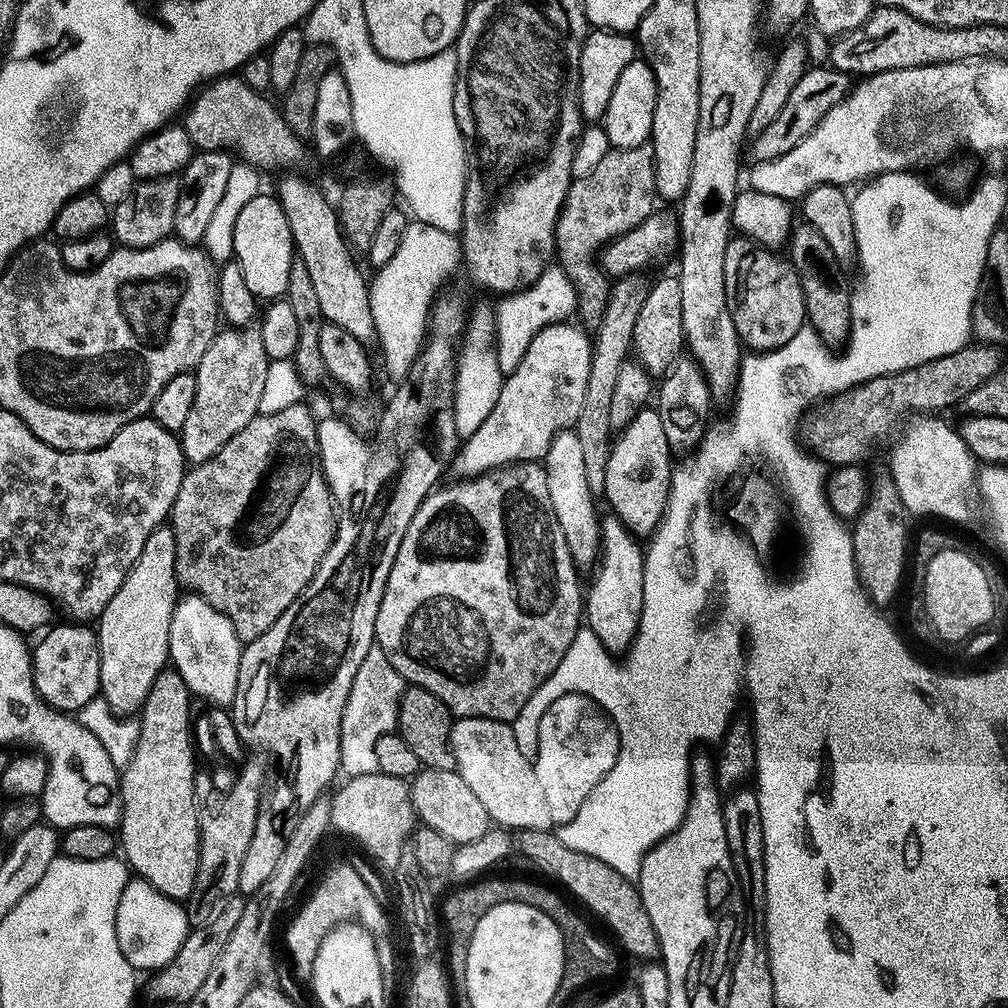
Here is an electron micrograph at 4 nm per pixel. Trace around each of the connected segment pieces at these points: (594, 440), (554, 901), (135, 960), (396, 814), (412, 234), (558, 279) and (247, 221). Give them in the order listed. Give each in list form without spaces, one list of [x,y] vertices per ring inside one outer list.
[[[633,274],[617,279],[611,285],[604,313],[595,325],[596,336],[594,332],[590,378],[586,382],[586,394],[582,398],[582,410],[574,425],[576,437],[582,445],[582,466],[586,466],[586,486],[590,486],[592,495],[596,498],[604,495],[606,466],[612,449],[610,439],[614,430],[610,426],[610,398],[614,394],[618,370],[622,370],[632,352],[634,322],[641,313],[642,304],[646,302],[650,287],[649,281],[639,280],[640,278],[639,275]]]
[[[500,876],[493,880],[488,879],[477,878],[467,886],[457,887],[460,889],[450,893],[444,900],[444,928],[448,931],[449,940],[446,968],[449,973],[459,973],[466,966],[468,943],[482,914],[499,904],[515,902],[534,906],[534,910],[542,910],[542,914],[549,916],[560,927],[560,933],[564,936],[564,952],[572,952],[572,964],[588,964],[588,972],[592,972],[596,982],[604,980],[600,972],[608,968],[608,952],[604,952],[604,948],[596,944],[600,936],[588,929],[587,922],[567,904],[569,901],[555,887],[547,888],[546,885],[535,884],[532,880],[503,880]]]
[[[139,878],[129,879],[122,890],[122,898],[118,898],[116,933],[118,946],[132,963],[133,969],[166,967],[178,954],[182,942],[186,942],[189,931],[188,914],[181,901],[166,898],[166,894],[154,890],[150,882]]]
[[[382,771],[354,776],[343,782],[345,784],[331,797],[331,827],[357,840],[382,867],[395,870],[403,846],[410,840],[418,824],[409,789]]]
[[[412,220],[407,223],[390,262],[381,265],[375,271],[376,276],[371,277],[368,287],[371,320],[382,350],[384,372],[391,385],[402,384],[412,369],[427,339],[436,292],[459,269],[461,262],[460,242],[453,233]]]
[[[549,266],[529,288],[521,288],[518,292],[505,295],[501,304],[495,305],[496,313],[496,354],[497,365],[504,374],[513,372],[522,362],[530,342],[551,324],[567,321],[568,316],[577,311],[578,297],[576,287],[570,282],[564,269]]]
[[[261,194],[250,198],[238,214],[232,231],[232,250],[235,263],[242,266],[246,286],[257,301],[279,300],[287,293],[290,282],[290,266],[294,259],[292,231],[286,222],[286,214],[275,195]]]

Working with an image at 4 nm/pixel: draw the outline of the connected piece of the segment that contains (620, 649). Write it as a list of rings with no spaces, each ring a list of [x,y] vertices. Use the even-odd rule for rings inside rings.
[[[608,514],[608,517],[603,517],[602,523],[600,525],[600,555],[598,557],[598,563],[595,565],[594,571],[596,571],[596,577],[592,580],[592,585],[587,585],[586,588],[586,599],[582,604],[582,616],[586,621],[586,626],[589,628],[593,634],[598,638],[598,642],[602,642],[602,646],[607,652],[613,654],[624,654],[627,653],[628,649],[632,647],[632,644],[636,640],[636,631],[640,629],[640,619],[642,618],[642,602],[644,601],[644,554],[645,549],[640,548],[641,541],[637,537],[633,536],[629,532],[627,526],[624,525],[615,515]]]

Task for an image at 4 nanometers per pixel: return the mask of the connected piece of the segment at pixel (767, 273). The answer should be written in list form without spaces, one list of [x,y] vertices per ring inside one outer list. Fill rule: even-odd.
[[[733,235],[726,246],[725,292],[741,345],[745,349],[753,348],[753,353],[775,353],[777,348],[786,346],[786,342],[790,342],[790,338],[794,338],[800,328],[805,327],[806,302],[796,267],[779,251],[765,248],[747,236]]]

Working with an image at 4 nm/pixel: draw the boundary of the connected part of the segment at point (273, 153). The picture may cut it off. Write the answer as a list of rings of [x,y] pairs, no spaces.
[[[236,74],[217,76],[195,93],[185,111],[184,127],[190,134],[193,147],[202,152],[240,152],[243,163],[265,173],[279,168],[296,170],[304,160],[305,141],[290,130],[283,111],[268,101],[267,95],[250,90],[246,82]]]

